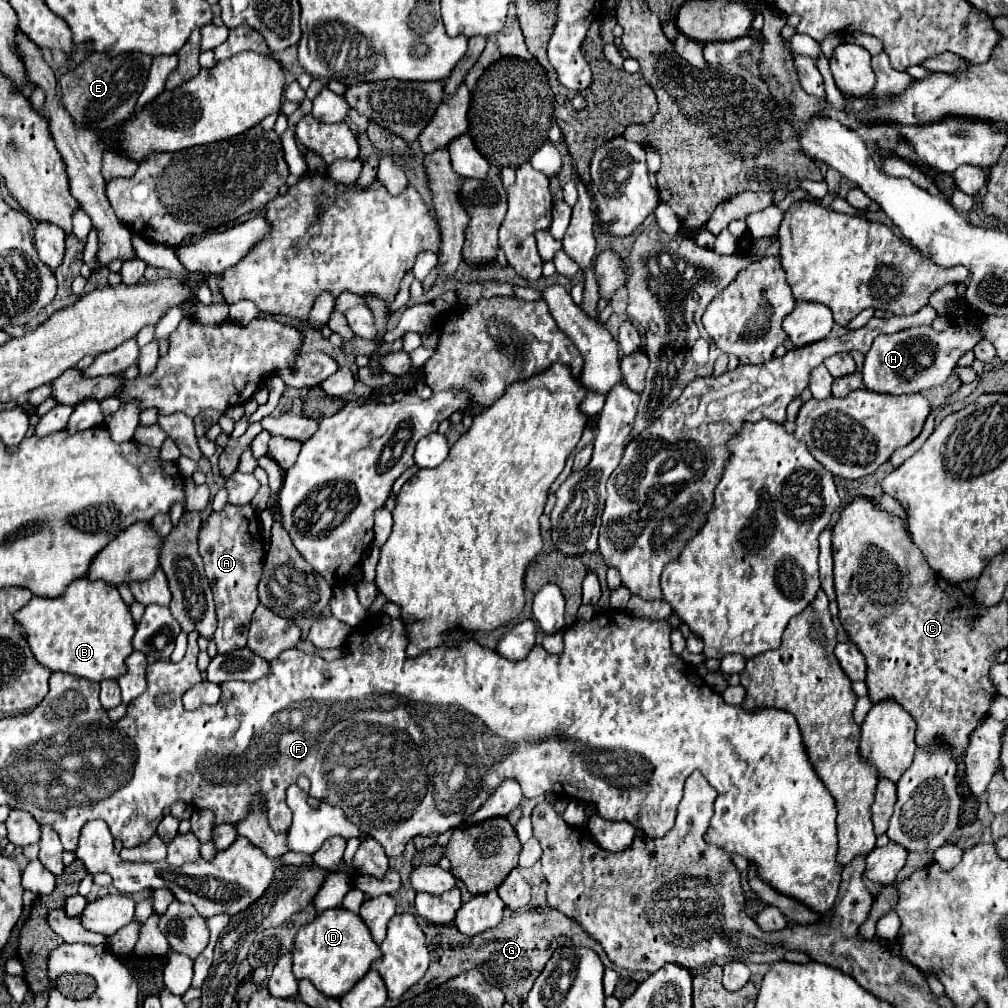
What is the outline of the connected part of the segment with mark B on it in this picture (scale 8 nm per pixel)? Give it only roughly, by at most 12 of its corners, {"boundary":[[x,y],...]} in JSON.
{"boundary":[[80,577],[16,611],[34,659],[118,679],[134,619],[114,585]]}

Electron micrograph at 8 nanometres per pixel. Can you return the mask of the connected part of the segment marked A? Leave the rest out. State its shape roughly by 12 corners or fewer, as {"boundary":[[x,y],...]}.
{"boundary":[[228,503],[200,527],[218,653],[246,645],[264,539]]}

